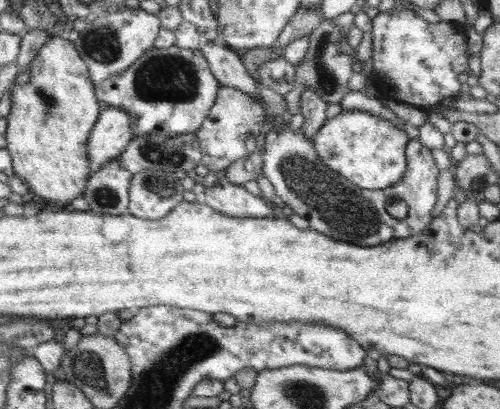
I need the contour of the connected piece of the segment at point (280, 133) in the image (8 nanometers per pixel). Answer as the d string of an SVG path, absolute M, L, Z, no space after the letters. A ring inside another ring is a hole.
M280 118L271 119L264 129L263 176L271 183L274 194L295 214L307 220L309 229L344 243L375 246L391 239L415 235L424 231L430 223L438 169L430 150L421 146L419 140L409 140L406 144L406 169L395 185L367 190L330 171L317 156L312 141L306 139L300 129L291 130L288 123L283 123Z

